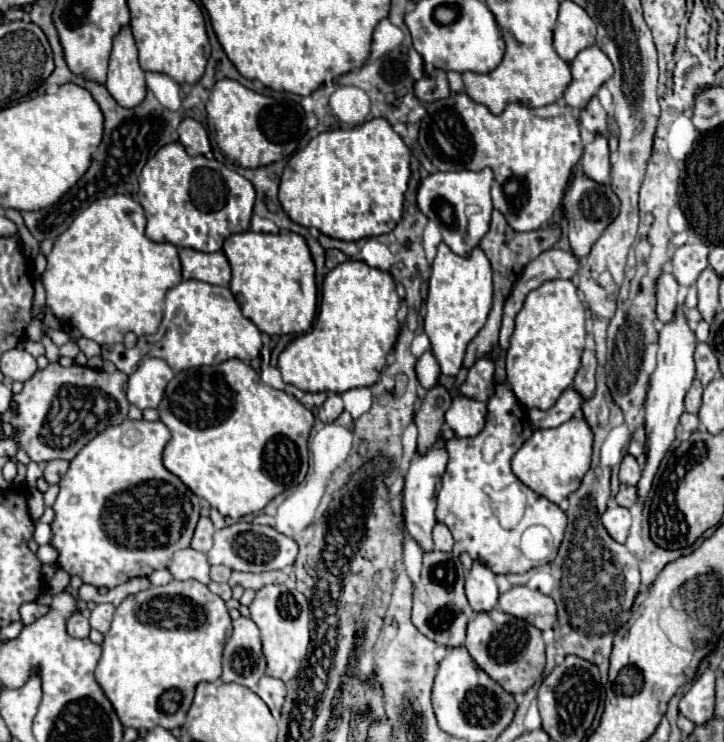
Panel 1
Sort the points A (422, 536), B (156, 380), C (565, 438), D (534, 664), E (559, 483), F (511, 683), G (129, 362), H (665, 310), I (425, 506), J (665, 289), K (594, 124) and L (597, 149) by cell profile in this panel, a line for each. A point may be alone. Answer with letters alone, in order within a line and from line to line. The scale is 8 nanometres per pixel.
A I
B
C E
D F
G
H J
K
L

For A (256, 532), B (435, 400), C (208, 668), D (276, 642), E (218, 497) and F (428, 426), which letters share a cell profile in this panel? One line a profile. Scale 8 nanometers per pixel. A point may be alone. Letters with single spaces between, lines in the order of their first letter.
A
B F
C
D
E

